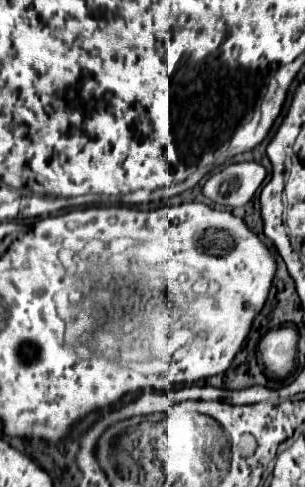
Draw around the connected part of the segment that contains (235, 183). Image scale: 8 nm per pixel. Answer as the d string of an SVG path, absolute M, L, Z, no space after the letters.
M236 162L212 174L202 188L202 194L216 204L238 208L254 196L264 178L266 170L258 162Z

